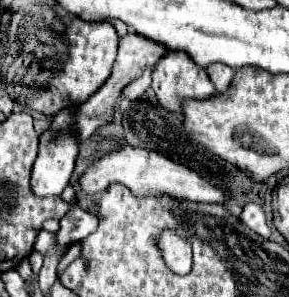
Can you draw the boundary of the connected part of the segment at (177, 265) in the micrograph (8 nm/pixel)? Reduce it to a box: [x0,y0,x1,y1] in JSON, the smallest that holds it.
[159,230,191,276]

